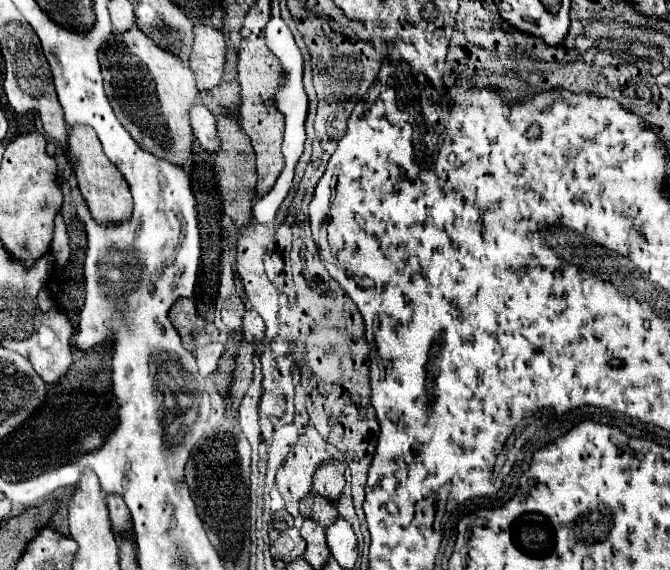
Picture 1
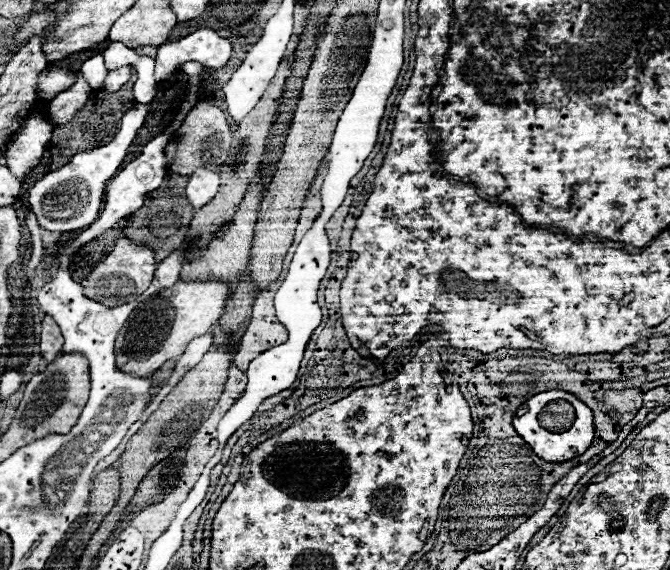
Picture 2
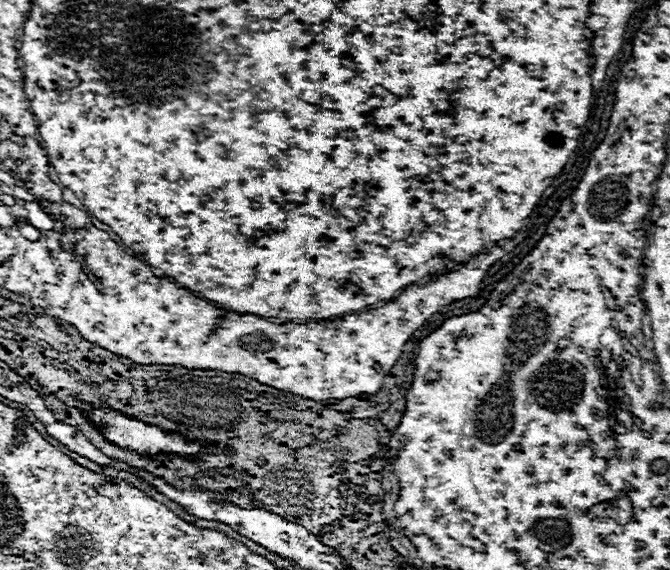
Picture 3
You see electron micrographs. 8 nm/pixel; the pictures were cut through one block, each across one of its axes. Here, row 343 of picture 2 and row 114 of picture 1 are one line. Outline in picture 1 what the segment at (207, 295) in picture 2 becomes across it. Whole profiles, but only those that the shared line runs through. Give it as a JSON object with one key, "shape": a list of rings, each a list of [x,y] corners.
{"shape":[[[136,26],[124,34],[110,36],[100,52],[104,88],[114,114],[142,150],[184,166],[194,158],[194,132],[190,108],[198,104],[198,88],[190,66],[170,52],[158,48]]]}

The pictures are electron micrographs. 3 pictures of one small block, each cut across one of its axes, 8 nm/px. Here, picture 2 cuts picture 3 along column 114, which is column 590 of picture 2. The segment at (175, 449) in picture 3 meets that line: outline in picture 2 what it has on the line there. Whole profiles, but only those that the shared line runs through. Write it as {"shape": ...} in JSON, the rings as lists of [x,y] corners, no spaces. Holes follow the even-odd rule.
{"shape":[[[548,390],[548,392],[534,394],[528,402],[524,402],[524,404],[516,410],[516,414],[514,414],[514,428],[516,428],[516,432],[524,438],[524,442],[530,444],[532,450],[534,450],[540,458],[544,458],[546,462],[566,462],[566,460],[572,460],[572,458],[584,454],[584,452],[588,450],[588,446],[592,444],[592,440],[594,440],[592,410],[590,410],[584,402],[580,402],[574,394],[564,392],[564,390]],[[554,400],[566,400],[566,402],[570,402],[570,404],[576,408],[576,420],[574,420],[574,424],[572,424],[572,428],[566,430],[566,432],[562,432],[562,434],[548,432],[546,428],[542,428],[542,426],[538,424],[538,414],[540,414],[540,410],[542,410],[546,404],[554,402]]]}

